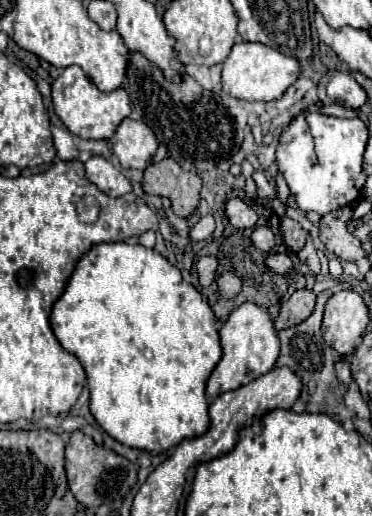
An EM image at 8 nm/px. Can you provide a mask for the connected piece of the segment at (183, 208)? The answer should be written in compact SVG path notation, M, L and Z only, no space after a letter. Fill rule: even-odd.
M173 158L149 164L145 168L141 186L145 194L169 198L173 204L173 212L177 216L187 218L199 206L201 178L197 174L181 170L181 166Z

